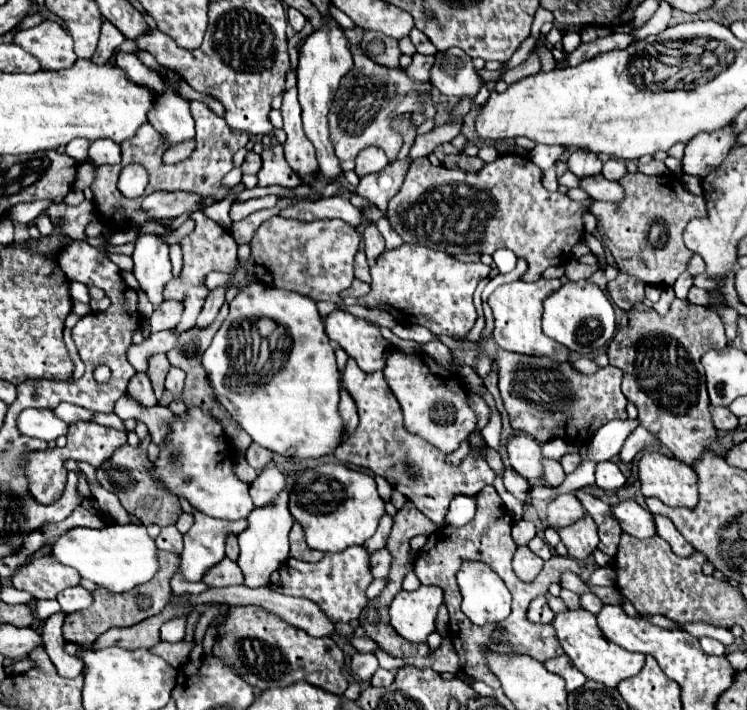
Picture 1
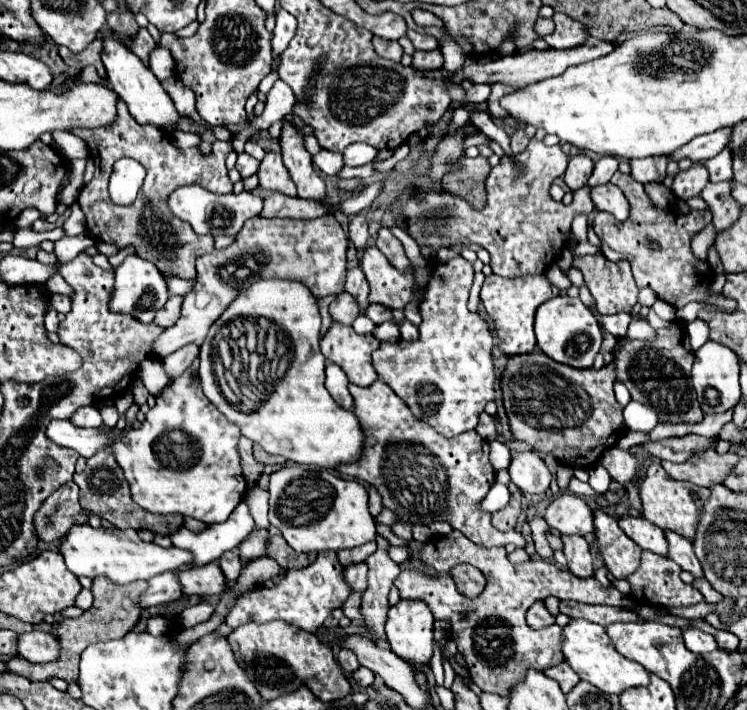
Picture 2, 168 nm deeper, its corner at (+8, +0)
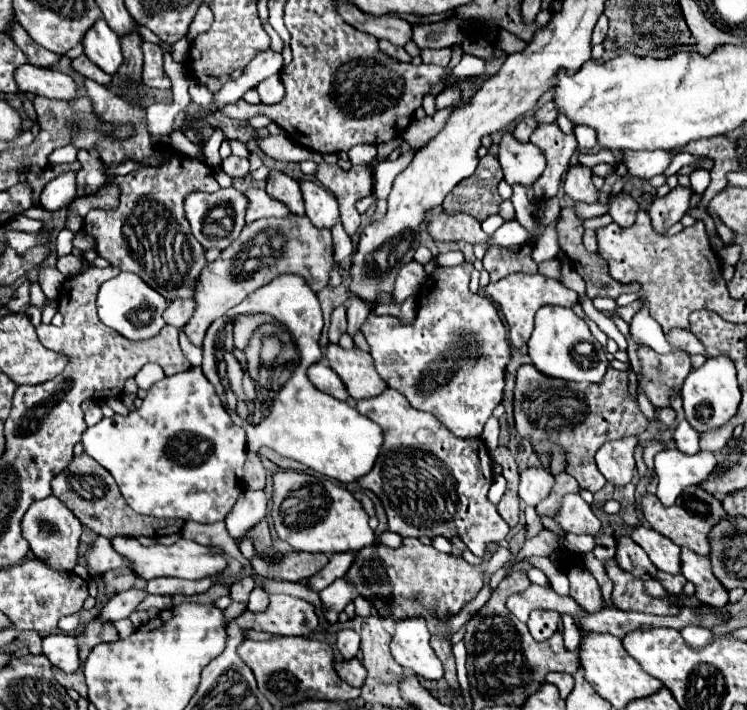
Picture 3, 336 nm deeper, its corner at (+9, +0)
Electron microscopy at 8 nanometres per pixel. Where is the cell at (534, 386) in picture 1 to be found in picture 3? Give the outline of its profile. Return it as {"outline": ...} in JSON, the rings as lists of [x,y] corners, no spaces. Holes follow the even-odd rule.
{"outline":[[[521,366],[515,384],[515,428],[525,440],[551,440],[567,450],[567,474],[571,474],[581,488],[597,492],[605,486],[603,474],[593,460],[595,452],[609,440],[643,434],[649,420],[641,412],[637,400],[629,392],[629,374],[607,368],[601,384],[577,384],[547,378],[535,366]]]}

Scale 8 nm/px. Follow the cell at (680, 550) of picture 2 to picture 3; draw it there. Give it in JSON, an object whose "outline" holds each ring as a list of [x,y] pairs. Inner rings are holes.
{"outline":[[[687,548],[681,550],[681,562],[683,562],[683,576],[695,584],[695,596],[701,604],[707,606],[725,606],[729,602],[729,594],[723,588],[723,584],[715,578],[711,570],[709,558],[703,558]]]}

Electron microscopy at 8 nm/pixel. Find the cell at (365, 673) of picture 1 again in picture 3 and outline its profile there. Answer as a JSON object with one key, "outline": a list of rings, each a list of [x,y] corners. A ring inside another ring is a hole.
{"outline":[[[347,628],[347,630],[337,632],[337,648],[339,648],[339,652],[343,654],[345,660],[355,658],[355,654],[359,650],[359,642],[361,642],[361,638],[359,638],[359,634],[355,630]]]}

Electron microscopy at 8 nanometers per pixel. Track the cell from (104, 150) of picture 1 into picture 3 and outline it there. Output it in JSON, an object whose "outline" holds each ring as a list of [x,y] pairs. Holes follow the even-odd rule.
{"outline":[[[57,178],[57,184],[65,184],[65,186],[63,186],[63,188],[61,188],[61,186],[55,188],[55,180],[51,180],[51,182],[45,186],[43,194],[41,194],[41,206],[43,206],[45,210],[59,210],[59,208],[71,204],[71,198],[73,198],[75,192],[77,192],[73,182],[67,182],[67,180],[61,180],[61,182],[59,182],[59,178]]]}

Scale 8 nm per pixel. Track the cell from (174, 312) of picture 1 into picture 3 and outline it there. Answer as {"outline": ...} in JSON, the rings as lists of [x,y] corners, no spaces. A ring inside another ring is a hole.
{"outline":[[[193,298],[173,300],[173,302],[169,302],[169,308],[165,310],[163,318],[165,318],[167,324],[171,324],[175,328],[183,328],[189,322],[193,312],[195,312],[195,300]]]}

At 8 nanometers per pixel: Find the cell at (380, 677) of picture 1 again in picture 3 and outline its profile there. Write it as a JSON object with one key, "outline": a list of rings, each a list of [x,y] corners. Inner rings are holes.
{"outline":[[[351,658],[351,660],[341,660],[341,662],[335,662],[335,672],[339,674],[341,680],[345,680],[349,686],[357,686],[361,688],[365,684],[365,668],[363,664],[357,660],[357,658]]]}

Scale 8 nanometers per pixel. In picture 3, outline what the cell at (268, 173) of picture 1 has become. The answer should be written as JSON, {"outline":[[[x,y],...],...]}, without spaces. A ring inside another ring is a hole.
{"outline":[[[271,172],[269,180],[267,180],[267,194],[271,198],[283,202],[291,210],[291,214],[305,216],[301,188],[293,178],[289,178],[285,174],[279,174],[279,172]]]}

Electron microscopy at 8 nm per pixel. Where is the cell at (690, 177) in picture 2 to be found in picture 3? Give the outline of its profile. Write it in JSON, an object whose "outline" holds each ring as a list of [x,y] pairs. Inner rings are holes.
{"outline":[[[675,188],[663,198],[655,198],[651,208],[647,210],[651,218],[651,226],[657,234],[665,234],[667,228],[671,228],[675,222],[683,218],[689,210],[689,200],[691,200],[691,190],[687,188]]]}

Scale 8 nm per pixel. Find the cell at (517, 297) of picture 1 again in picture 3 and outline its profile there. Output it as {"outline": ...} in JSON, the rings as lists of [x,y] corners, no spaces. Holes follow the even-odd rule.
{"outline":[[[523,272],[511,274],[511,276],[495,282],[495,284],[489,284],[485,288],[485,296],[491,298],[493,302],[497,302],[497,306],[501,308],[501,312],[507,320],[507,326],[509,326],[509,338],[511,338],[513,348],[521,348],[527,344],[527,340],[533,332],[533,316],[541,306],[555,304],[555,306],[573,308],[577,304],[577,298],[579,298],[577,292],[569,290],[559,280],[545,278],[541,274],[523,274]]]}

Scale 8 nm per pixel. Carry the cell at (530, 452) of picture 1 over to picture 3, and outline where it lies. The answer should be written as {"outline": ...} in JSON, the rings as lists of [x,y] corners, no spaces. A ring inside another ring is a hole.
{"outline":[[[527,468],[521,472],[519,498],[527,506],[537,506],[551,492],[553,476],[545,468]]]}

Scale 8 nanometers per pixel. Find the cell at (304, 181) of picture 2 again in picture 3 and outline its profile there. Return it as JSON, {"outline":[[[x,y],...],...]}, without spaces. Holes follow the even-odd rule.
{"outline":[[[301,182],[307,218],[317,228],[333,228],[339,218],[337,198],[315,182]]]}

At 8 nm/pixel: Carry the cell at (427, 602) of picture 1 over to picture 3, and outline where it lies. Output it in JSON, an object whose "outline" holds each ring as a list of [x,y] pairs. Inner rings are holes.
{"outline":[[[423,618],[399,620],[391,640],[391,654],[407,672],[427,680],[441,680],[443,666],[429,644],[429,636]]]}

